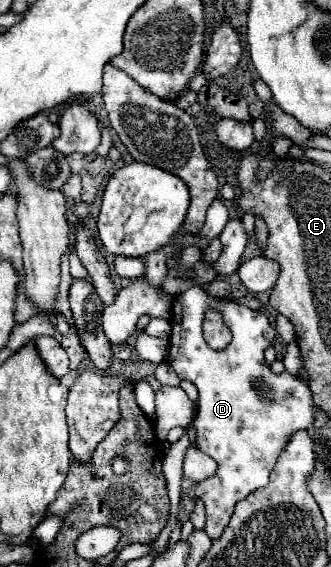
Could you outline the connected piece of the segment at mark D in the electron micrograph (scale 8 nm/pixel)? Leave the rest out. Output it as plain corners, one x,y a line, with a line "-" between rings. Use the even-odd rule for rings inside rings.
193,286
173,298
171,306
171,338
169,366
181,380
189,380
199,390
197,400
197,448
217,462
217,472
207,482
195,484
193,492
205,502
205,532
219,538
233,508
253,490
267,486
269,472
287,440
297,430
307,430
313,422
311,390
303,380
287,372
273,374
265,364
265,348
275,340
265,314
231,300
219,300
-
207,310
223,314
223,322
233,334
225,350
211,350
201,334

